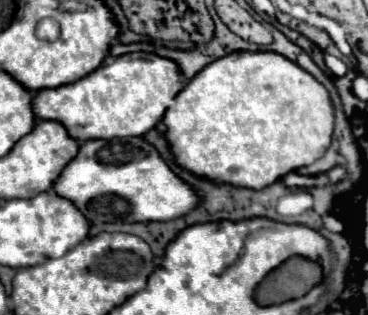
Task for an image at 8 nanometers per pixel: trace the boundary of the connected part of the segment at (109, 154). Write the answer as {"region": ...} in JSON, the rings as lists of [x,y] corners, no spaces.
{"region":[[[144,137],[94,139],[82,143],[78,155],[56,179],[54,191],[70,199],[90,223],[174,221],[202,203],[198,191],[180,179],[158,149]]]}

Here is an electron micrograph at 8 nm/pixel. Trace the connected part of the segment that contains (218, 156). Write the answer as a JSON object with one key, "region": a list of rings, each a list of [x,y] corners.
{"region":[[[236,51],[236,53],[230,53],[226,57],[220,57],[216,59],[214,63],[206,65],[176,97],[176,105],[170,107],[164,115],[164,123],[168,127],[166,131],[166,139],[170,141],[170,147],[176,155],[176,161],[178,165],[182,165],[184,169],[200,175],[200,177],[206,177],[206,179],[214,179],[218,183],[234,183],[234,187],[250,187],[250,189],[262,189],[262,187],[268,187],[272,183],[276,183],[278,179],[282,179],[286,173],[290,171],[296,171],[300,167],[306,167],[306,165],[312,165],[316,159],[320,159],[326,149],[330,147],[332,143],[332,133],[334,133],[334,107],[332,107],[332,101],[330,101],[330,93],[326,91],[326,87],[316,81],[306,69],[298,67],[294,61],[286,59],[284,55],[280,53],[272,53],[272,51]]]}

